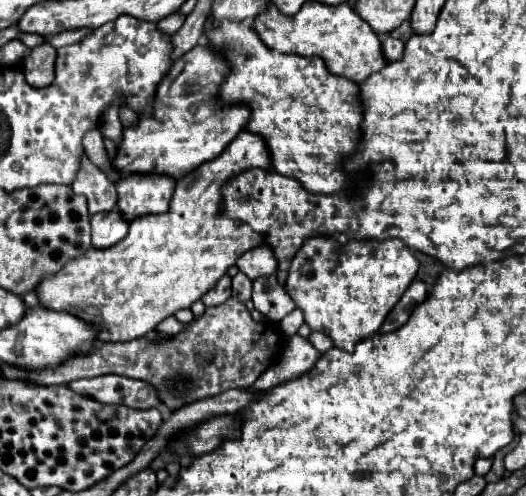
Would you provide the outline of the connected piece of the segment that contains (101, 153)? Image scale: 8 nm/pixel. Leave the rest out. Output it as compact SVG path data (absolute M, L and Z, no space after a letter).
M95 128L95 130L89 130L85 136L83 136L83 148L85 148L85 154L89 156L89 160L99 166L113 182L119 180L119 174L111 168L109 164L109 156L107 156L107 150L103 146L103 136L101 132Z

